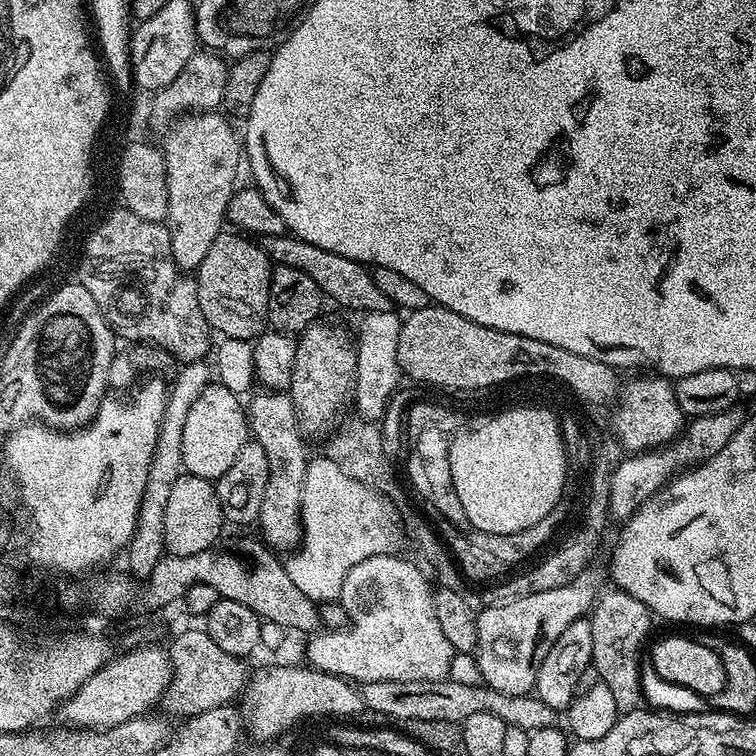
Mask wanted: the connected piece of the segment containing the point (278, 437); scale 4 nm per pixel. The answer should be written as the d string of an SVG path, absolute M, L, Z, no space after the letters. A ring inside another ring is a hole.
M271 390L257 391L257 396L252 401L247 401L246 415L248 417L248 430L251 439L256 440L266 450L266 462L268 463L268 477L266 478L266 490L262 497L262 510L258 521L259 535L262 540L273 550L288 548L292 550L301 542L303 534L303 522L300 511L302 510L302 488L306 477L309 452L304 450L305 437L298 426L296 411L292 405L292 397L287 391L274 392Z

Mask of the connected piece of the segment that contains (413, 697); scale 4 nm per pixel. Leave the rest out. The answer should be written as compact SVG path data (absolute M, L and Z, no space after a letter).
M447 678L418 682L370 682L360 688L360 697L367 711L386 714L392 722L398 718L426 718L426 722L441 720L461 725L466 718L470 718L470 714L498 714L498 718L502 718L509 728L521 728L529 733L553 727L558 720L558 713L534 694L512 696L509 692L494 690L485 683L462 686L460 682Z

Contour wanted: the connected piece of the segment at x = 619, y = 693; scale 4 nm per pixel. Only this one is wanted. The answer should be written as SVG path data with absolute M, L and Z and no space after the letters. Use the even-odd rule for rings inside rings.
M619 590L601 591L591 613L590 630L594 634L592 665L598 670L600 682L610 686L610 694L615 705L623 714L635 712L641 707L640 700L640 651L644 648L644 639L652 628L652 611L638 598Z

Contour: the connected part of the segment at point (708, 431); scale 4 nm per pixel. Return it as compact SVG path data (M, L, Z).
M737 406L726 410L722 414L713 416L697 416L685 423L681 433L671 443L661 448L652 448L650 451L633 453L623 457L613 472L611 482L646 482L648 493L654 495L659 488L663 488L677 475L678 470L695 468L697 464L714 458L730 438L744 425L746 412L743 407Z

